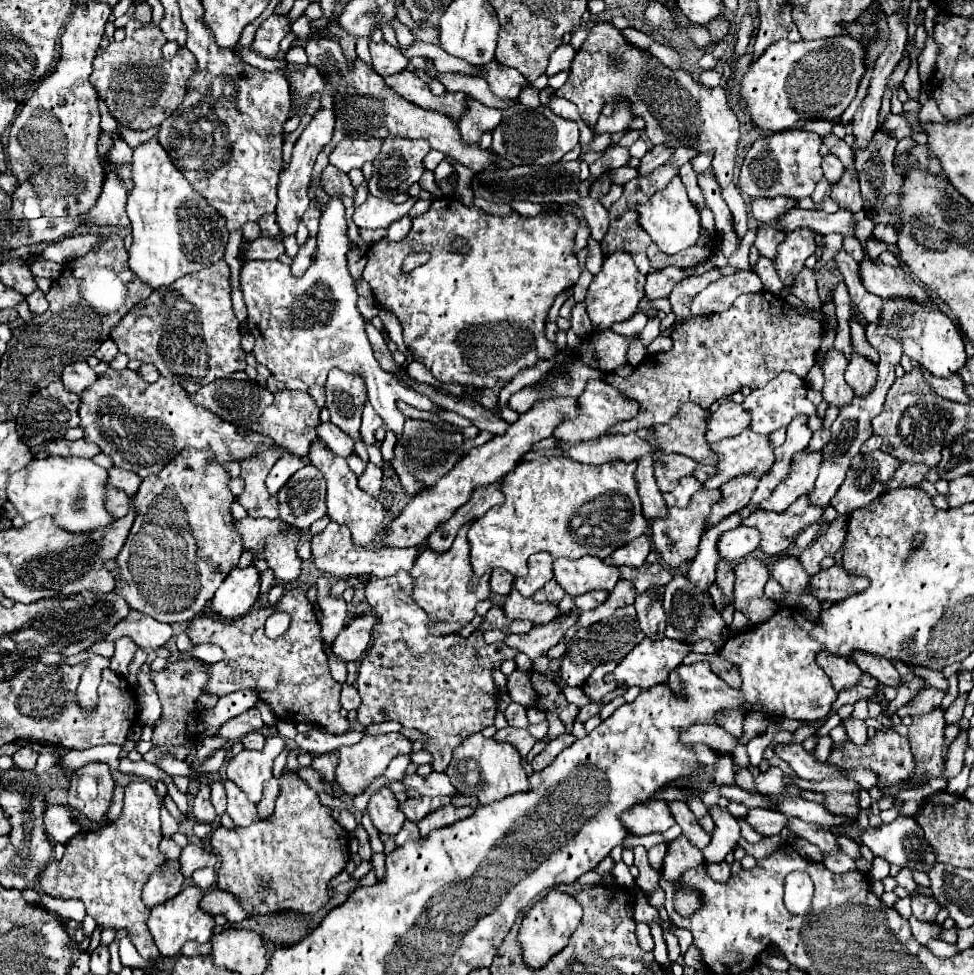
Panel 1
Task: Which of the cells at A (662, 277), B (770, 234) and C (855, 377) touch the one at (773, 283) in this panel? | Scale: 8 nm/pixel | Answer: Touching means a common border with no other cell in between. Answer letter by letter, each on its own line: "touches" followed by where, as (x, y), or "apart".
A: apart
B: touches (766, 257)
C: apart

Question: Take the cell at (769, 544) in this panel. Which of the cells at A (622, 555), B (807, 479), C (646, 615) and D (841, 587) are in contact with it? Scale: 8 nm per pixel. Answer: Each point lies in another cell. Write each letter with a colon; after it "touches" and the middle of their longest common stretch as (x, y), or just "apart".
A: apart
B: touches (785, 509)
C: apart
D: apart

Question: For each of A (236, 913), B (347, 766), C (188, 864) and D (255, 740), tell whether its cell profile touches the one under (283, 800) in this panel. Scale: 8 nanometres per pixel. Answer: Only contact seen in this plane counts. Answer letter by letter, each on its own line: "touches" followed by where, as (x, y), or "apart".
A: touches (235, 896)
B: apart
C: touches (215, 854)
D: apart

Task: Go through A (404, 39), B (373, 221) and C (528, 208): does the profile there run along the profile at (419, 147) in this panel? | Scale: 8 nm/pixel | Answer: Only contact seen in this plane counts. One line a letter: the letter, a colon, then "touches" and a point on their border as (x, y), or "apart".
A: apart
B: touches (379, 197)
C: apart

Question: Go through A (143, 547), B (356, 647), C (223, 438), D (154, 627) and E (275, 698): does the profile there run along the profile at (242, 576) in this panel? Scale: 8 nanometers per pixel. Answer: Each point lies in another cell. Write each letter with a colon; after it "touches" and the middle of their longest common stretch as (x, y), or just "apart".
A: touches (221, 583)
B: apart
C: apart
D: apart
E: touches (236, 617)

